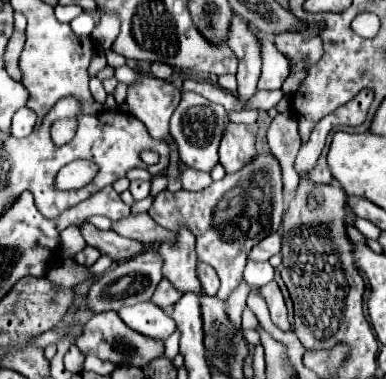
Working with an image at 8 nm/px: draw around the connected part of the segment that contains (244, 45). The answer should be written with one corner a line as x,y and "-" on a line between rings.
238,17
232,19
230,27
230,37
228,37
228,47
236,53
240,65
238,65
238,99
248,101
256,93
256,83
260,77
260,43
252,29
240,21

